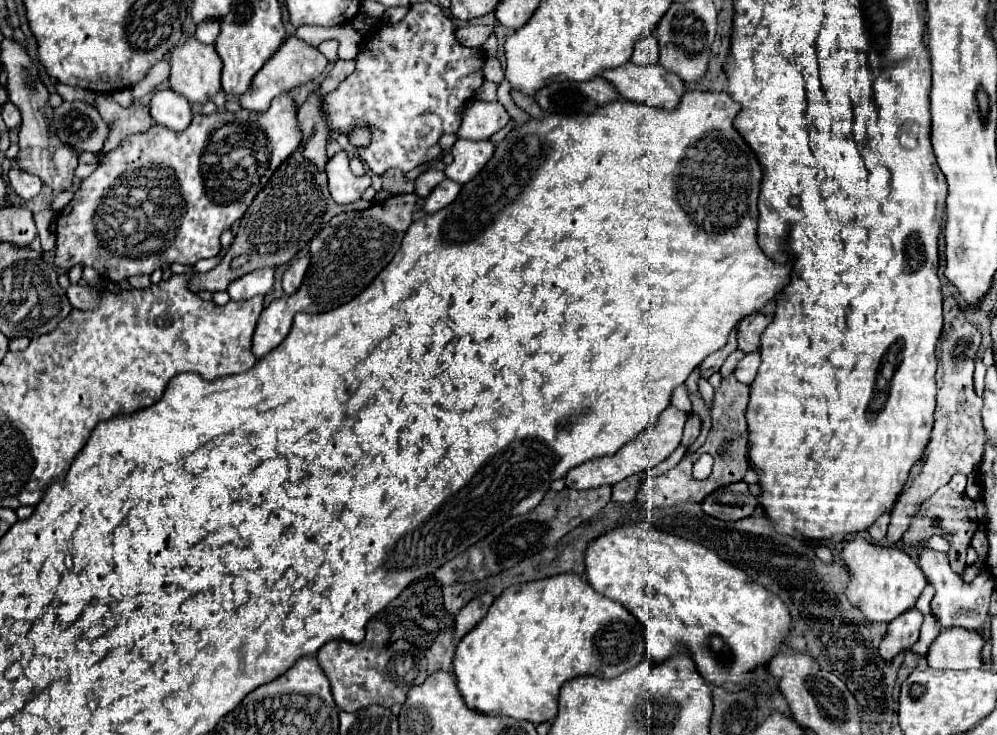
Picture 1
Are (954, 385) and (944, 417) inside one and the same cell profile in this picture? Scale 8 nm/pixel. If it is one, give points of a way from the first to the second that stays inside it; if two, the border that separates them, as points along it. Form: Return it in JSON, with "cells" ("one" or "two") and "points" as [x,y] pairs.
{"cells":"one","points":[[952,401]]}

